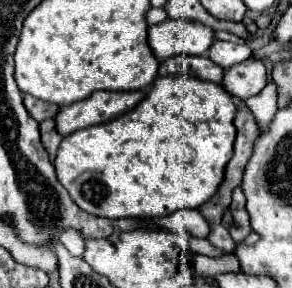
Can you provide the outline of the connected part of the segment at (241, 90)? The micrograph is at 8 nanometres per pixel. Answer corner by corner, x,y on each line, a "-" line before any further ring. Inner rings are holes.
248,58
240,64
234,64
232,68
226,68
224,72
226,72
226,76
222,78
222,86
226,86
230,96
234,96
238,100
246,100
246,98
258,94
268,82
266,68
256,58

